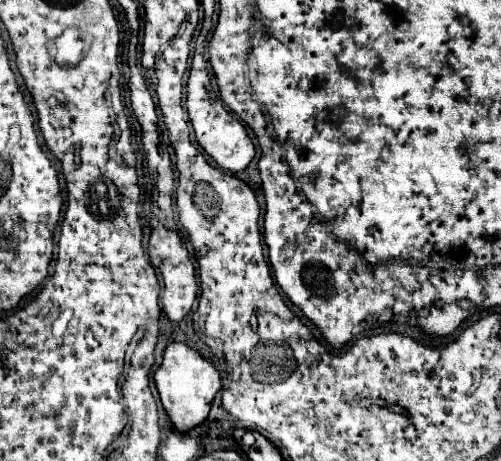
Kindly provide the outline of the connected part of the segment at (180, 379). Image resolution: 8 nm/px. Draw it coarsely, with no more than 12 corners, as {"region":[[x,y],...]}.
{"region":[[186,344],[166,346],[154,380],[178,432],[206,420],[222,386]]}

